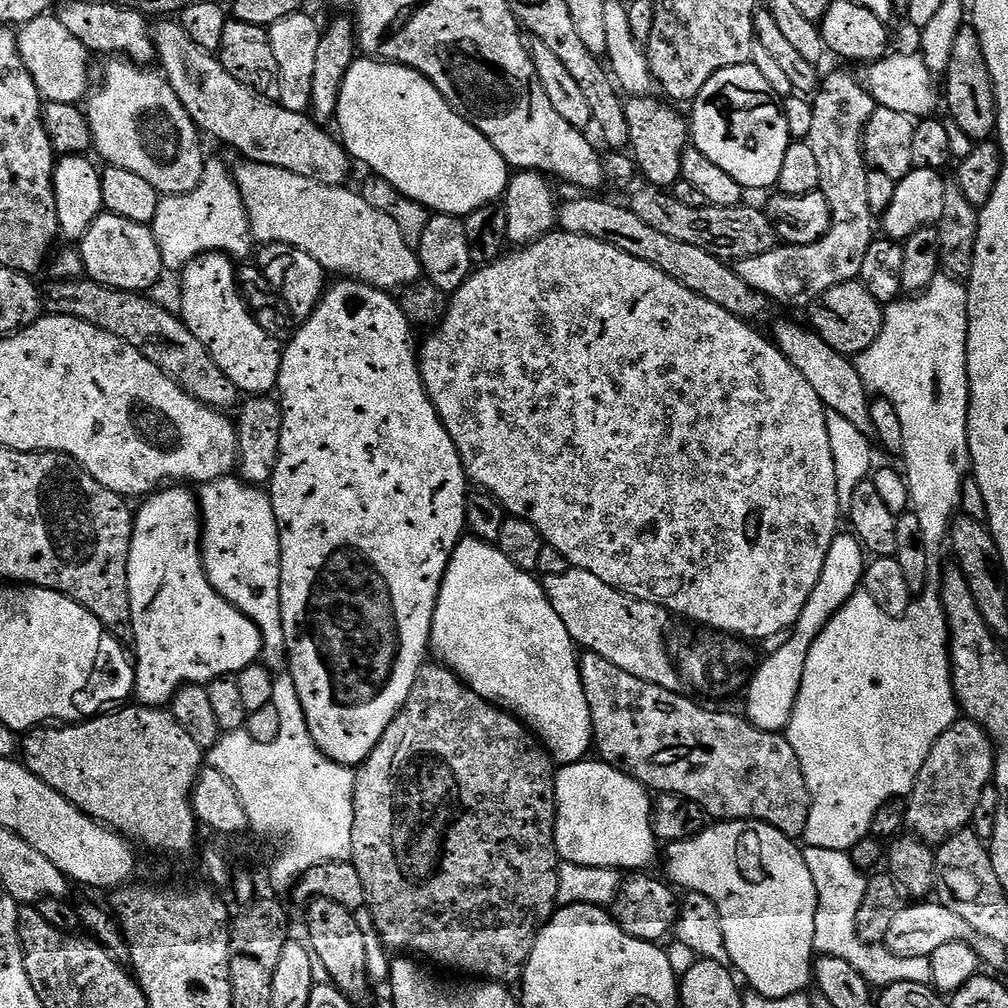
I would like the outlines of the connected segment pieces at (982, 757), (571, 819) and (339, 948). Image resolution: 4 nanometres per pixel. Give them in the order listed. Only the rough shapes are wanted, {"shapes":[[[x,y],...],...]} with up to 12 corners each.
{"shapes":[[[958,718],[906,799],[906,828],[944,844],[974,818],[996,753]],[[599,758],[556,773],[566,864],[647,869],[649,789]],[[330,898],[307,905],[315,963],[349,1000],[368,996],[357,913]]]}

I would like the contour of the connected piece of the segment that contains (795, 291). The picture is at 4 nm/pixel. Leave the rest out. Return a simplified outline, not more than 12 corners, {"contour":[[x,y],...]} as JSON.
{"contour":[[848,72],[821,79],[806,142],[830,230],[735,261],[773,305],[807,309],[859,277],[874,233],[864,125]]}

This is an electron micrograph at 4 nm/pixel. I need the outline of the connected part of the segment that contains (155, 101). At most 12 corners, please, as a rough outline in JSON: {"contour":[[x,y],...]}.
{"contour":[[123,58],[86,100],[94,152],[164,196],[202,136],[167,79]]}

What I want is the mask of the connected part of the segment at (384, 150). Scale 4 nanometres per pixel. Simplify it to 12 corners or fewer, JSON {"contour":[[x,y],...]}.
{"contour":[[356,58],[334,124],[353,161],[463,218],[502,154],[405,64]]}

